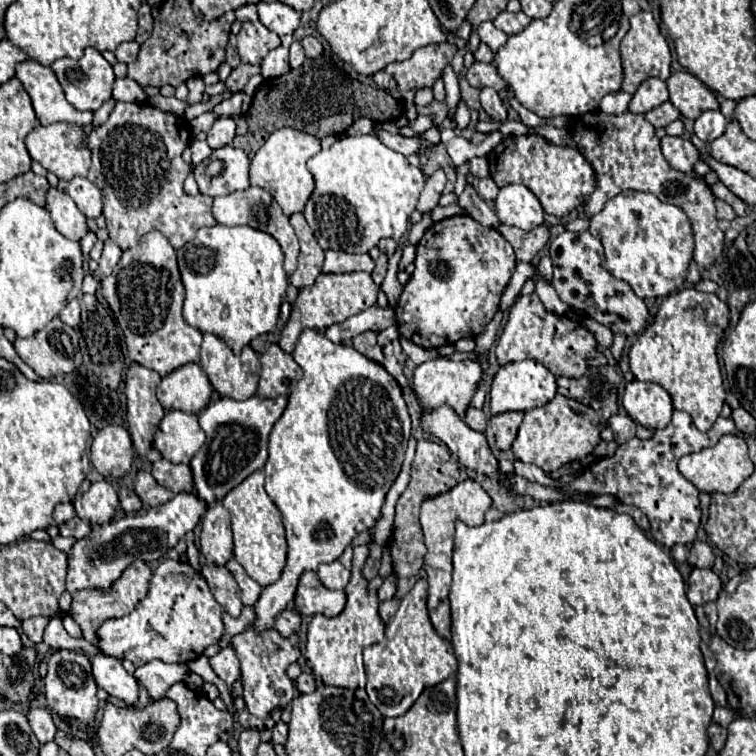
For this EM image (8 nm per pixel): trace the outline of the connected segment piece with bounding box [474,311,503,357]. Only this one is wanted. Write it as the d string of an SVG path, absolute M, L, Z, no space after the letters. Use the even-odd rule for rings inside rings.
M497 311L495 317L491 319L491 323L485 327L485 331L475 337L475 350L479 353L479 357L487 355L487 351L489 351L496 339L498 329L501 327L501 321L503 321L503 311Z

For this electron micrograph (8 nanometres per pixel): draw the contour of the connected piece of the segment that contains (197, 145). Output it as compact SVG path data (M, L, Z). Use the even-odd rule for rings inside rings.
M193 139L189 149L191 149L191 155L193 155L193 165L199 165L201 161L205 161L211 155L211 147L205 141L199 141L199 139Z

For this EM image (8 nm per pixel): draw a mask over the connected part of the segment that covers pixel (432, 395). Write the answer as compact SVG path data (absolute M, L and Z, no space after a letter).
M433 359L433 361L425 361L415 369L415 375L411 379L413 383L413 391L417 395L419 405L425 411L433 411L441 405L449 405L459 417L465 415L471 397L477 391L477 385L483 377L483 367L481 363L473 361L473 359L465 359L465 361L449 361L449 359Z

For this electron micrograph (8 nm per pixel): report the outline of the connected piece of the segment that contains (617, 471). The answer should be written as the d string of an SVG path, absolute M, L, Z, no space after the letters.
M675 411L671 423L665 429L657 429L653 433L651 439L629 439L623 445L619 445L619 449L615 451L613 457L603 457L597 463L593 463L589 469L571 475L567 473L567 465L561 467L559 471L553 471L551 477L561 481L561 489L565 493L569 493L571 497L585 497L585 495L613 495L619 503L625 505L635 505L639 507L649 523L651 523L651 535L653 539L671 549L677 543L693 543L697 537L697 527L701 521L701 509L699 509L699 491L697 487L687 481L679 469L677 469L677 461L683 455L689 455L693 451L701 451L705 447L713 447L725 433L735 433L741 435L741 431L737 431L735 423L731 419L719 417L715 421L715 425L701 433L695 425L689 413L685 411Z

